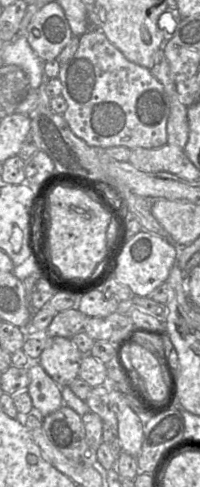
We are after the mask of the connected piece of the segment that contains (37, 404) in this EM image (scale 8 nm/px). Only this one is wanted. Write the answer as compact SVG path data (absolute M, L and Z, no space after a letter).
M39 362L29 365L28 374L28 392L37 414L47 416L64 405L61 387L46 373Z

